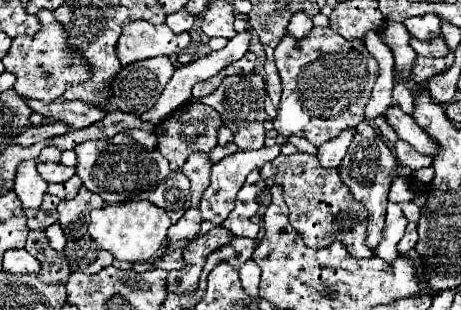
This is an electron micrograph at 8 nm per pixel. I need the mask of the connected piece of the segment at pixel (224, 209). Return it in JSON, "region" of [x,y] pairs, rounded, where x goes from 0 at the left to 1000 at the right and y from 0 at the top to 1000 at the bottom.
{"region":[[[597,468],[597,474],[570,474],[562,487],[536,487],[536,494],[518,494],[514,487],[505,500],[492,500],[475,526],[466,526],[458,539],[458,597],[445,610],[445,623],[436,635],[436,668],[432,674],[436,674],[440,713],[458,713],[462,726],[479,726],[492,706],[492,694],[505,681],[505,668],[510,668],[510,629],[527,603],[531,571],[553,539],[566,539],[579,519],[592,519],[601,500],[605,500],[605,468]]]}

